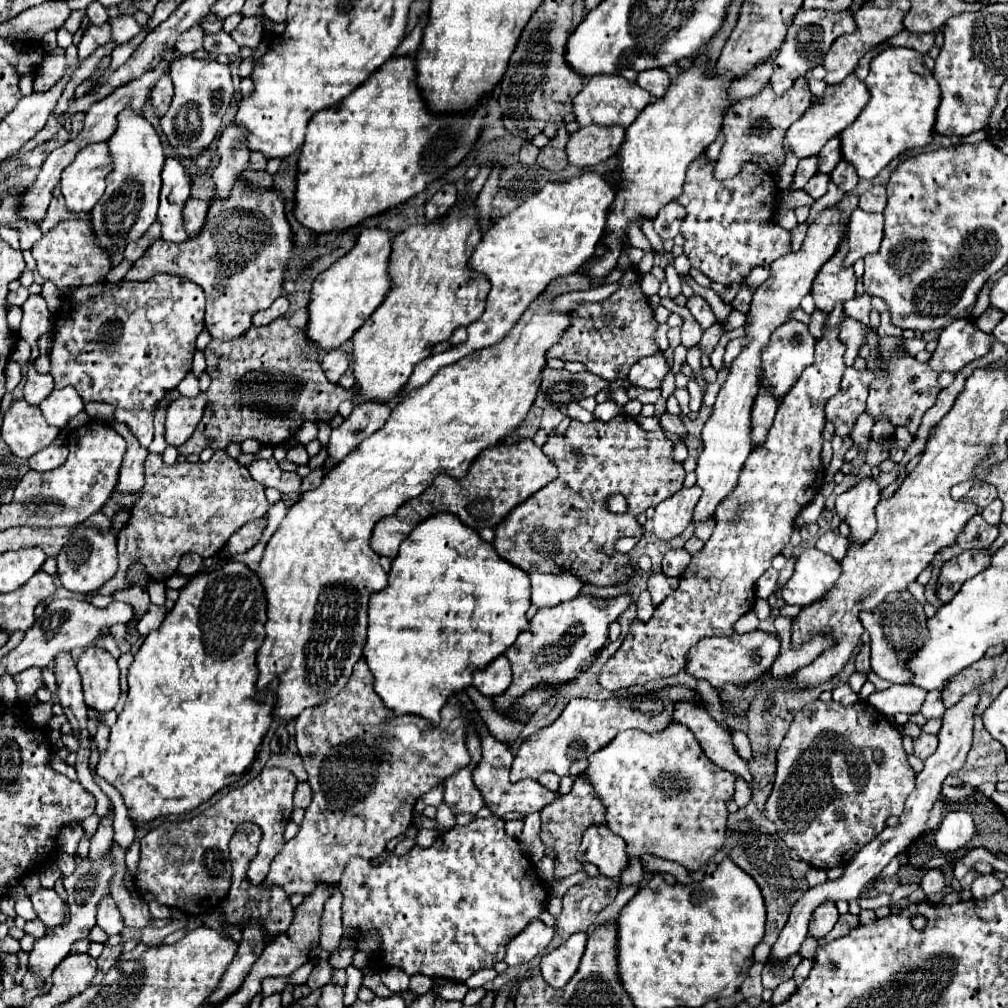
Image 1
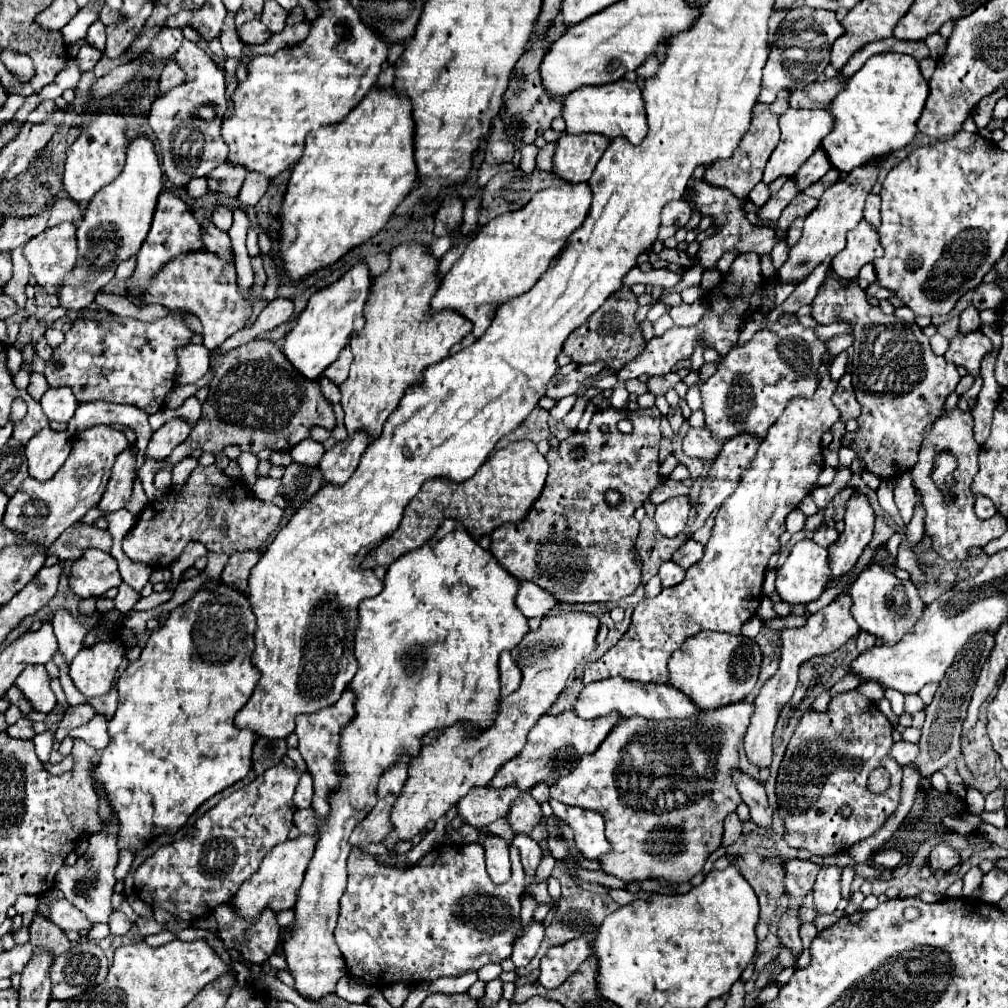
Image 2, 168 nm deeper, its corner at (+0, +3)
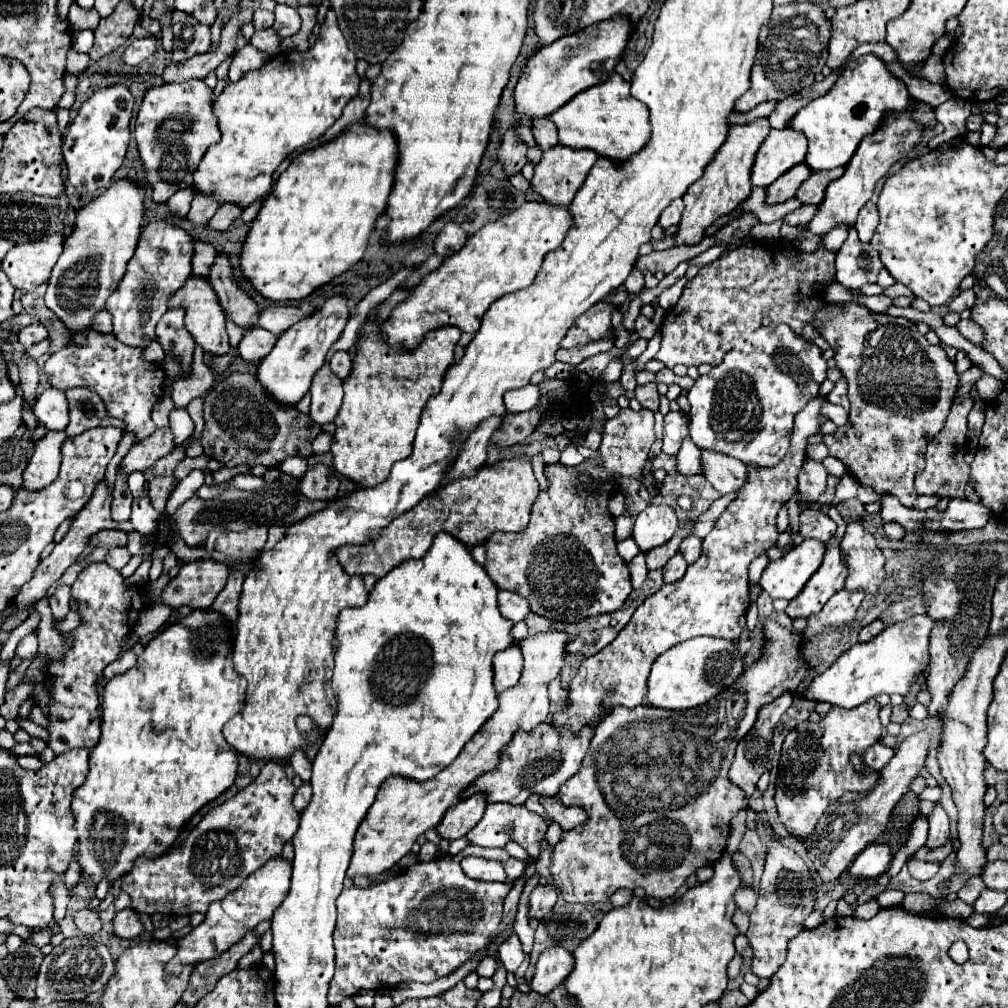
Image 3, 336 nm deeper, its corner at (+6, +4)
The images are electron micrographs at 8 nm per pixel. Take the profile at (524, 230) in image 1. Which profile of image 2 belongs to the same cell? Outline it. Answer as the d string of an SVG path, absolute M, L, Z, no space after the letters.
M565 183L539 191L527 207L483 225L439 283L431 299L431 311L451 309L461 313L465 319L473 321L473 335L481 337L491 325L497 305L527 293L539 281L549 263L563 251L567 237L581 227L591 207L589 203L591 191L587 183L583 183L583 187L567 187Z

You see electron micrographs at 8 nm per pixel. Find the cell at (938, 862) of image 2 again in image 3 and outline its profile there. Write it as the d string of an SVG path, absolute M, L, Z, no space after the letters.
M937 804L935 810L927 818L929 818L929 836L925 846L929 850L937 850L949 842L949 816L941 808L941 804Z

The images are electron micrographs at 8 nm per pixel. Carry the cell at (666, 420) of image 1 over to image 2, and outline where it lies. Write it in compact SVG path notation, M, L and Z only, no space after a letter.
M689 429L685 441L683 441L683 451L689 455L689 457L697 457L697 459L703 459L703 461L713 461L717 459L721 447L717 443L717 439L705 429Z

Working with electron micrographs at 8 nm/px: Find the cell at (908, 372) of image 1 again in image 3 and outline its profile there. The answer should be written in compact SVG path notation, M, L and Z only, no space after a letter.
M829 302L815 312L813 324L835 350L835 362L847 378L851 400L849 422L823 440L829 446L829 454L839 458L859 484L867 484L879 494L893 494L911 508L917 500L913 476L925 468L925 446L945 424L955 398L959 382L955 366L949 362L945 350L931 346L913 322L873 312L859 302Z

